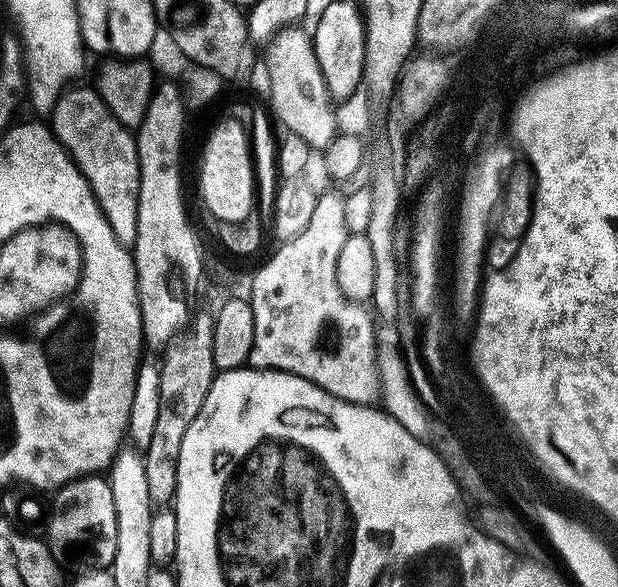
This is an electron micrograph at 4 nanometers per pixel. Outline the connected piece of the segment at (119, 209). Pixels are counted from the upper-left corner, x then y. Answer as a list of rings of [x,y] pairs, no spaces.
[[[75,87],[65,90],[50,112],[51,129],[79,171],[88,178],[90,189],[116,240],[123,247],[135,248],[140,200],[140,158],[135,134],[116,120],[95,89]]]

